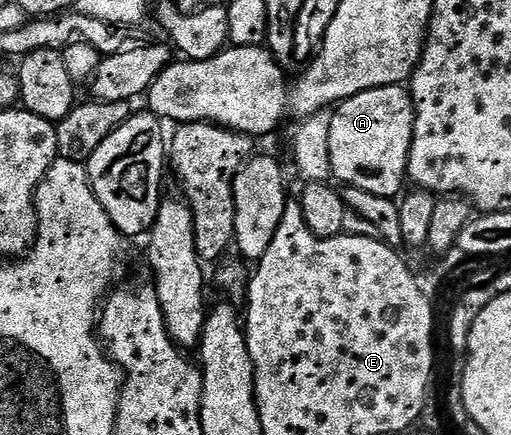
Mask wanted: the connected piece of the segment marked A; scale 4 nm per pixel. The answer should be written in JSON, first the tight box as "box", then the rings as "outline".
{"box":[329,84,416,197],"outline":[[[404,84],[366,90],[349,100],[343,100],[331,117],[329,146],[333,177],[349,188],[399,197],[400,187],[406,184],[416,117],[411,91]]]}

